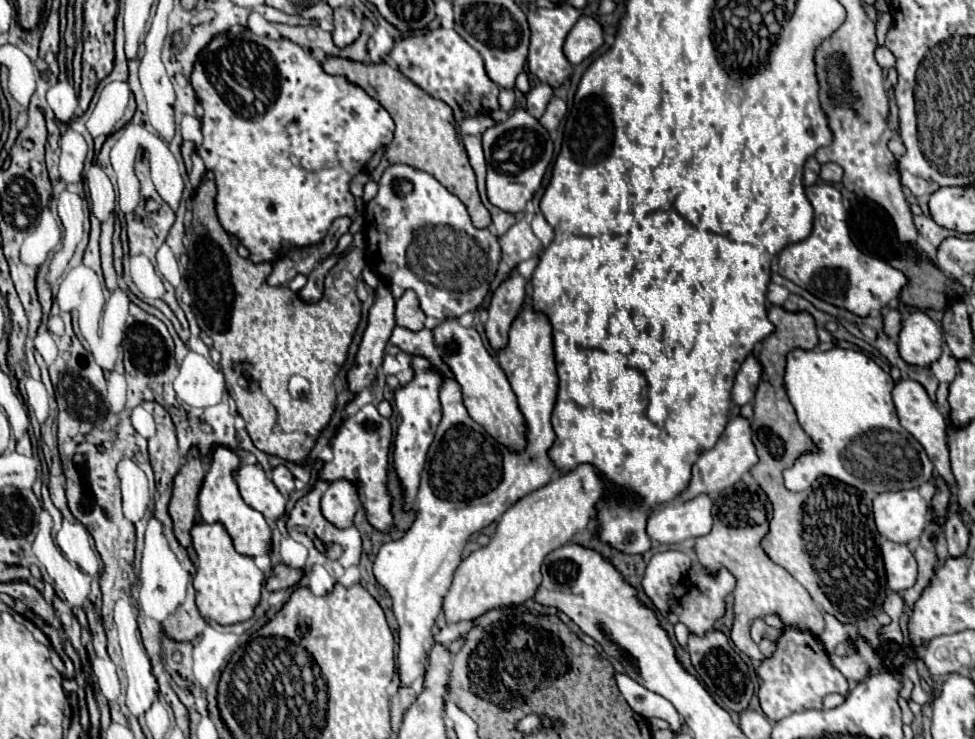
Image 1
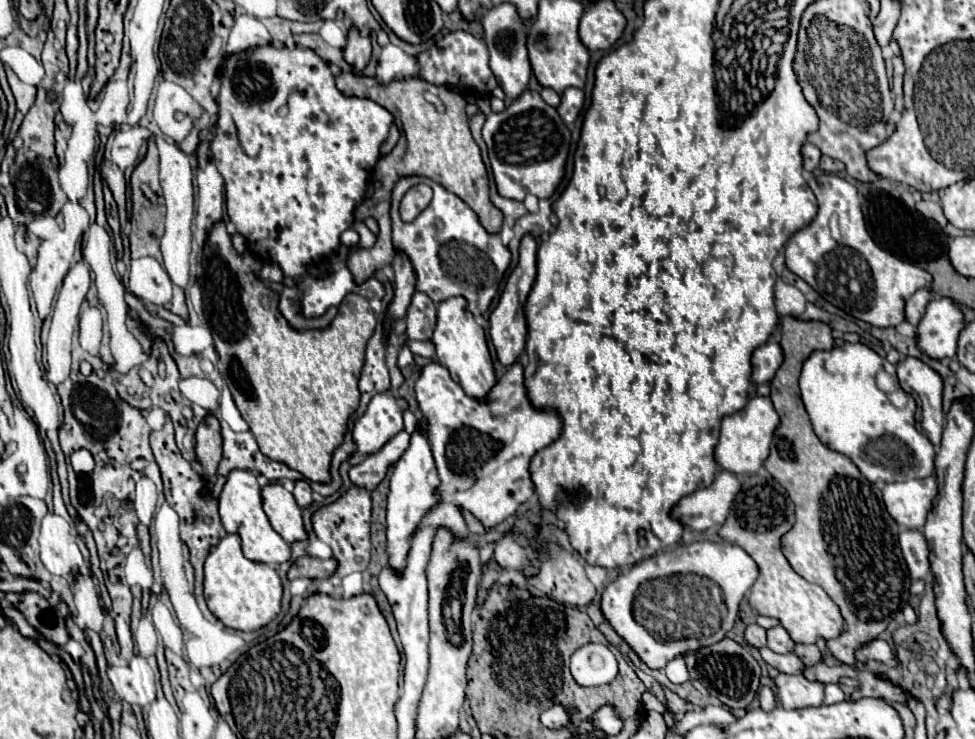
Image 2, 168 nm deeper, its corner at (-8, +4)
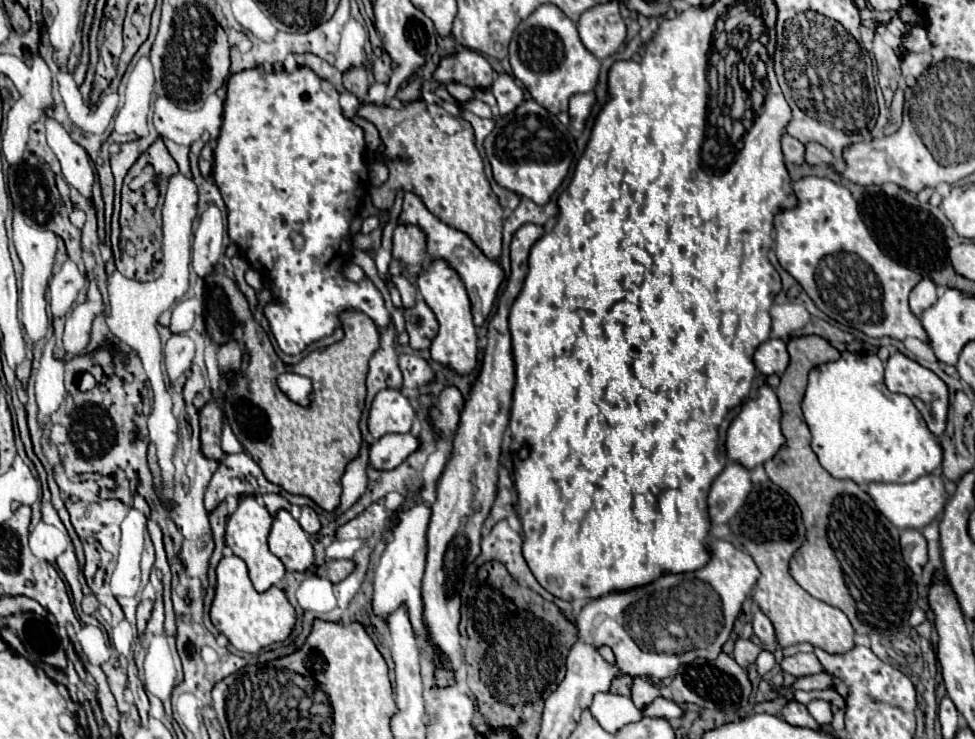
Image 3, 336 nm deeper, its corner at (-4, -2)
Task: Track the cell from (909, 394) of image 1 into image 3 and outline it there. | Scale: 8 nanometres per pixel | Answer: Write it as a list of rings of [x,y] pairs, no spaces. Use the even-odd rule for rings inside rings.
[[[896,352],[886,362],[886,386],[888,386],[890,392],[906,394],[912,400],[918,400],[922,404],[922,408],[924,408],[922,414],[924,414],[926,426],[934,436],[940,436],[944,432],[944,428],[946,428],[946,412],[948,412],[948,388],[932,370],[928,370],[928,368],[920,366],[918,362],[906,358],[904,354]]]

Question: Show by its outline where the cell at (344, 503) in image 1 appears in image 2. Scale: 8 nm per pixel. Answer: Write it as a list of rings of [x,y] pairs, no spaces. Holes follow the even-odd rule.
[[[402,430],[394,438],[390,438],[376,454],[370,454],[362,464],[356,464],[350,470],[350,478],[356,486],[364,486],[368,490],[374,490],[382,478],[386,476],[388,468],[400,460],[404,450],[410,444],[410,434]]]

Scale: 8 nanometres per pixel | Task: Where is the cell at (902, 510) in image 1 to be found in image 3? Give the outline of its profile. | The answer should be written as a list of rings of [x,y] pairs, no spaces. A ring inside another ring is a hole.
[[[928,474],[918,478],[916,482],[908,484],[870,484],[868,494],[876,502],[876,508],[896,526],[896,528],[926,528],[944,508],[946,504],[946,490],[944,482],[936,474]]]

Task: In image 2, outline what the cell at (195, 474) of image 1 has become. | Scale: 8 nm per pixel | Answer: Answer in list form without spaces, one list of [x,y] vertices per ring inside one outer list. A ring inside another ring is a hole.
[[[208,414],[196,430],[196,458],[206,474],[216,474],[222,458],[222,434],[216,416]]]

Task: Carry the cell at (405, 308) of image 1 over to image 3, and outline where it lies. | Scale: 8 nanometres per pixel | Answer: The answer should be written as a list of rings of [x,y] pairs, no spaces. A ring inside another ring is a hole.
[[[420,300],[416,302],[414,308],[404,308],[404,318],[406,318],[406,332],[410,336],[410,346],[414,350],[428,348],[438,332],[434,312],[426,306],[424,300]]]

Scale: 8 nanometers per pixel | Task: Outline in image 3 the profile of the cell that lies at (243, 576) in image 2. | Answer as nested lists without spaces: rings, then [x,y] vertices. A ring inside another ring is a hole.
[[[232,554],[224,556],[216,566],[216,590],[210,606],[210,620],[230,640],[232,646],[242,652],[258,652],[272,642],[286,640],[294,626],[296,614],[286,600],[284,590],[270,586],[266,592],[256,592],[244,560]]]

